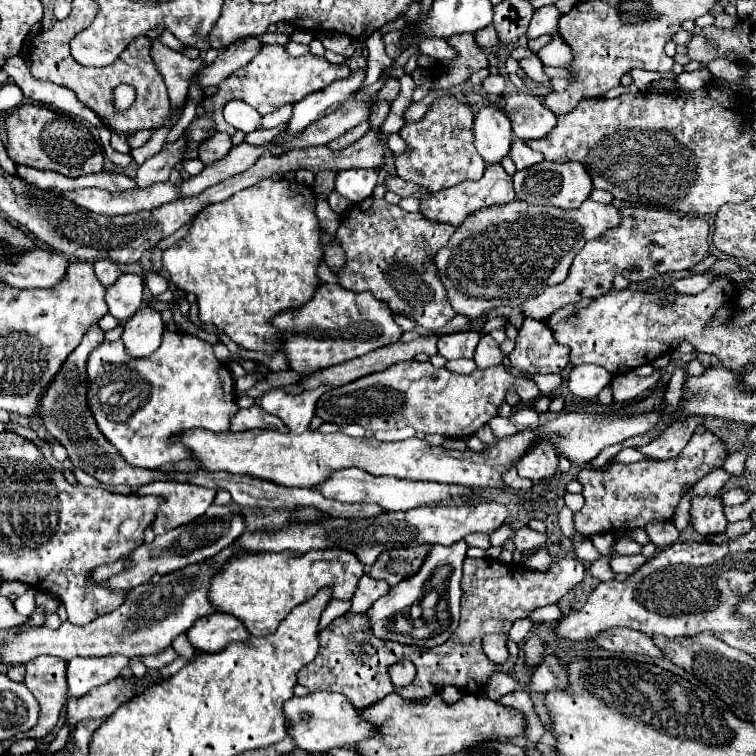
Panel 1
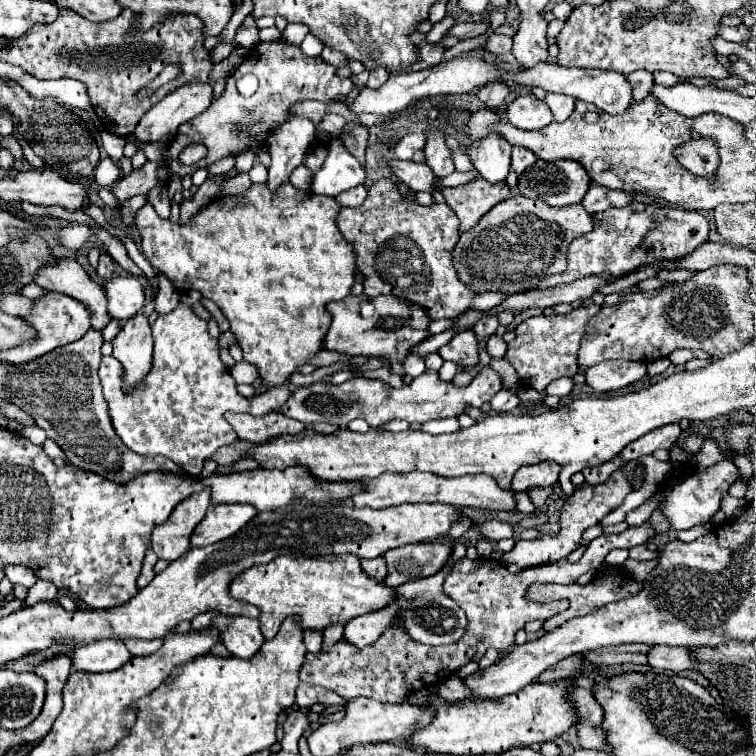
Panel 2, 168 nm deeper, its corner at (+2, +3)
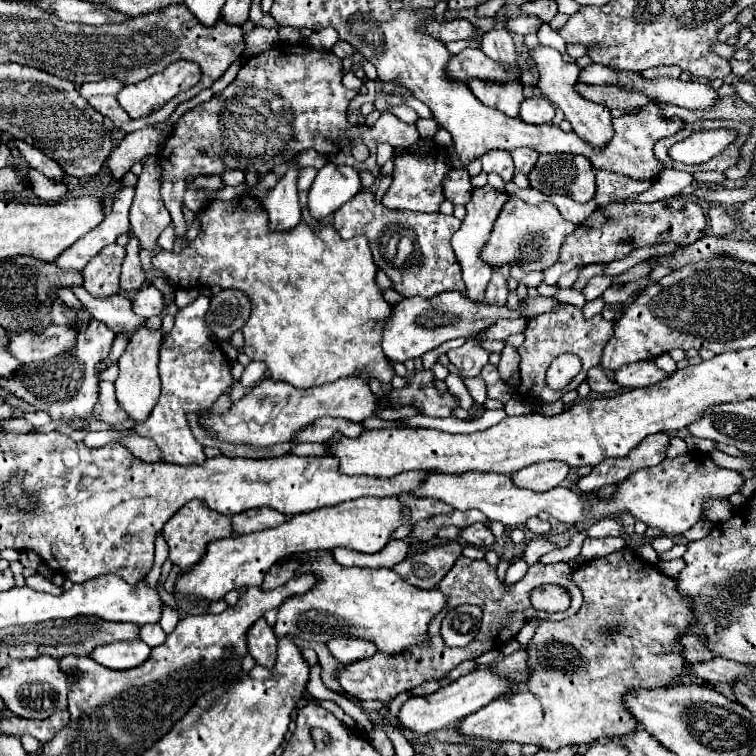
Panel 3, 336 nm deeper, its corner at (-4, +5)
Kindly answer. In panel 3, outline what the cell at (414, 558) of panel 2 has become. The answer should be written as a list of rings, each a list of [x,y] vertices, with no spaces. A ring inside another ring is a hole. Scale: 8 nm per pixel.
[[[448,541],[398,562],[392,570],[412,586],[432,590],[450,572],[460,554],[462,546],[457,541]]]

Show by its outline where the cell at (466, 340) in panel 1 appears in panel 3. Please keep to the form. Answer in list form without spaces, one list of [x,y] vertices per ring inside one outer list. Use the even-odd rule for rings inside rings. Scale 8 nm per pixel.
[[[468,340],[464,346],[448,350],[448,358],[460,370],[462,378],[478,376],[480,370],[488,364],[488,352],[480,346],[478,340]]]

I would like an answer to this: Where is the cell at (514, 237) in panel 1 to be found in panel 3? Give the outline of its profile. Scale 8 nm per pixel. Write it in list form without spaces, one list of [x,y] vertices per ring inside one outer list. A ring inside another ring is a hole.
[[[510,198],[500,212],[492,236],[484,246],[484,262],[490,266],[504,266],[504,264],[518,264],[522,270],[544,270],[556,262],[560,246],[564,238],[574,230],[574,224],[564,220],[558,208],[550,202],[542,202],[538,206],[530,206],[520,198]]]

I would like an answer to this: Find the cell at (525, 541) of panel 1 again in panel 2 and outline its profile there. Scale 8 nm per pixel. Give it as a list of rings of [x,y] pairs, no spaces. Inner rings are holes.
[[[490,520],[490,522],[482,524],[480,532],[482,532],[484,538],[490,538],[490,540],[494,540],[494,542],[504,540],[504,538],[516,538],[516,536],[518,536],[512,524],[500,522],[500,520]]]

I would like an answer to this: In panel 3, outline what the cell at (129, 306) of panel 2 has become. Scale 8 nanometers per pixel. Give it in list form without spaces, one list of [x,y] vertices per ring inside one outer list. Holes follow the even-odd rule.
[[[148,284],[146,288],[140,288],[140,292],[136,292],[132,300],[132,308],[138,316],[150,318],[150,316],[160,316],[166,308],[166,302],[164,296],[152,284]]]

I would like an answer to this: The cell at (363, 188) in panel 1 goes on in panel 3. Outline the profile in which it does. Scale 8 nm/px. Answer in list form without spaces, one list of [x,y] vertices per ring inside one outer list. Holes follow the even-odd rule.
[[[326,164],[318,170],[308,190],[308,212],[314,220],[324,220],[360,190],[360,178],[354,168]]]

